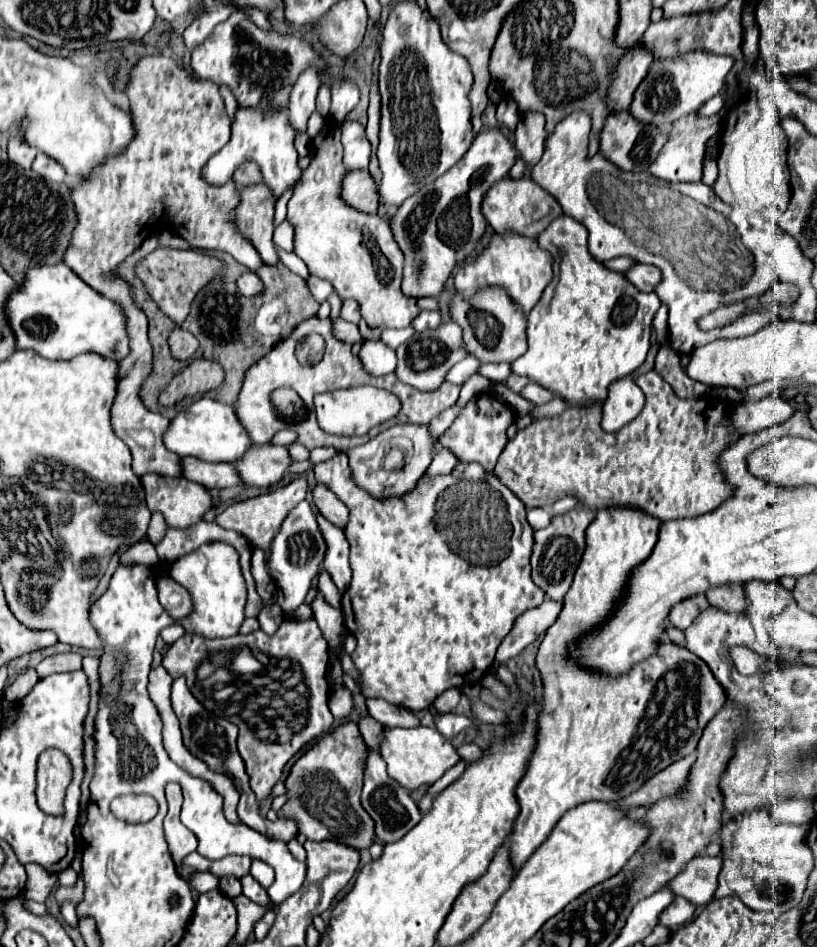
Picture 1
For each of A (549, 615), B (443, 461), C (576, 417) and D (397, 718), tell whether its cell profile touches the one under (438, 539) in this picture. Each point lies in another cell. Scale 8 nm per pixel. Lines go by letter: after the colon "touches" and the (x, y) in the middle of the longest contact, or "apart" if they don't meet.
A: touches (512, 626)
B: touches (441, 474)
C: touches (506, 486)
D: touches (393, 703)

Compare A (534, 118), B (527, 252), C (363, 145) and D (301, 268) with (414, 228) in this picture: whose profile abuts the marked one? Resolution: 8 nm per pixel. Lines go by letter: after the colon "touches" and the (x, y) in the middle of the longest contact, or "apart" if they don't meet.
A: touches (517, 149)
B: touches (464, 262)
C: apart
D: apart

